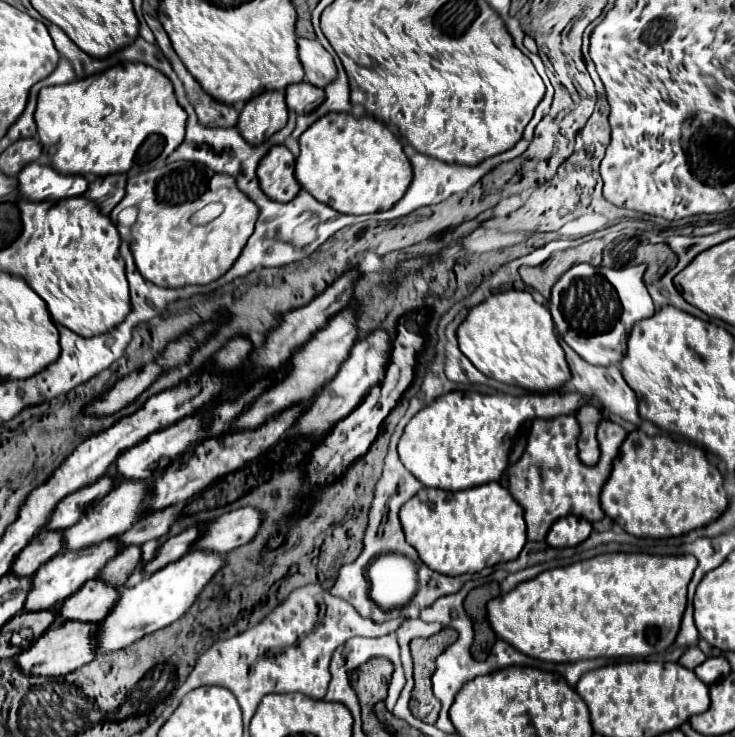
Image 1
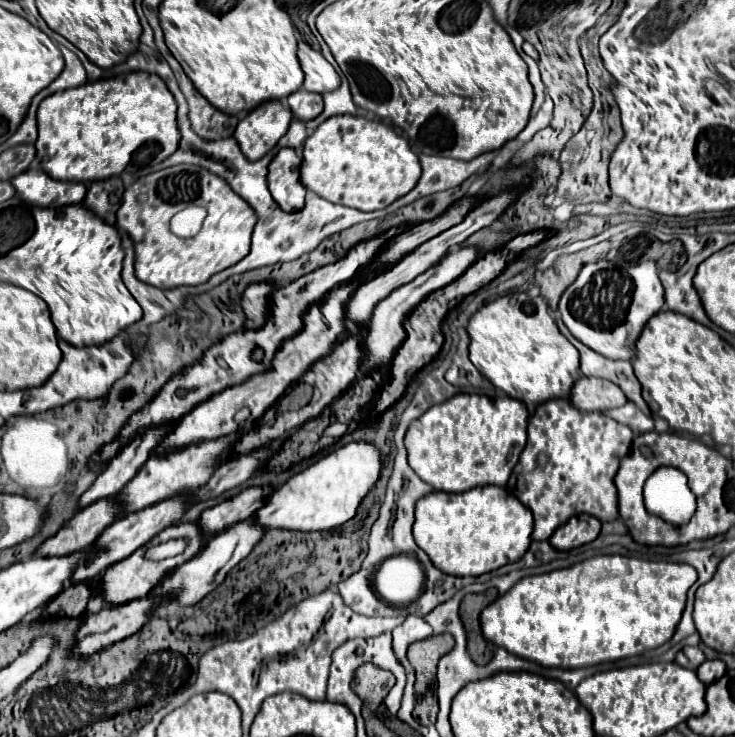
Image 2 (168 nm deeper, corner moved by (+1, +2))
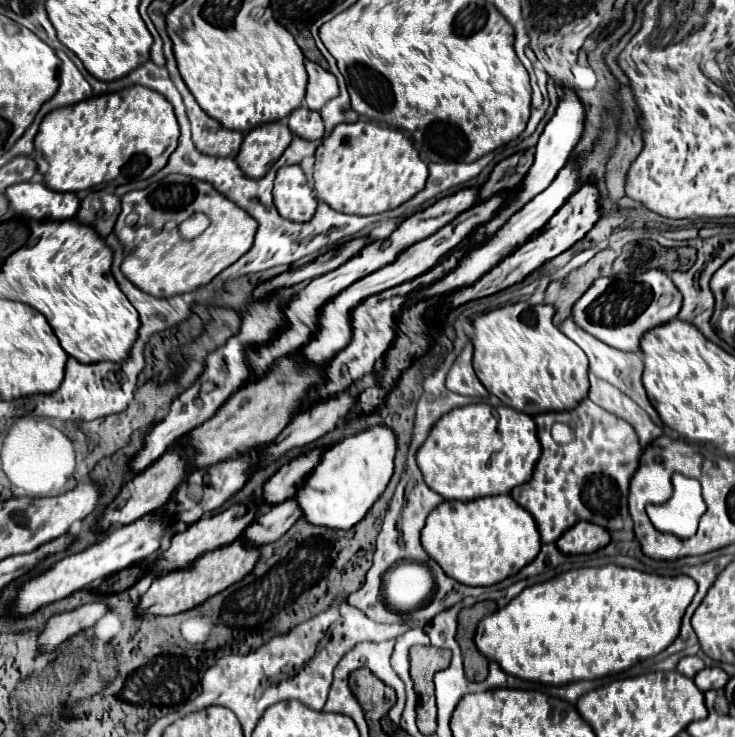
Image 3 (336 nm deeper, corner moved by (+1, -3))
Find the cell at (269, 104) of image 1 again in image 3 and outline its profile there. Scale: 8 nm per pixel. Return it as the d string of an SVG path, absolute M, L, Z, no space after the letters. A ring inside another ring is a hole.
M264 123L244 137L236 161L246 177L262 177L262 173L266 173L266 169L280 159L290 141L292 133L286 123Z

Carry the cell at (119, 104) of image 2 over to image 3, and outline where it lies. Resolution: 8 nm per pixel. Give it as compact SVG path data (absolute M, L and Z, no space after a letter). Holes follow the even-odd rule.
M132 85L118 93L94 95L74 105L52 109L40 123L38 135L34 139L34 161L38 171L44 177L44 185L60 193L78 193L78 191L98 191L112 185L120 175L126 179L148 179L160 171L168 157L178 145L178 121L174 107L158 91Z

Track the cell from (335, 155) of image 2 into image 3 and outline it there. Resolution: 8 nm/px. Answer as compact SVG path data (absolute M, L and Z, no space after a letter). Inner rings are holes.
M372 121L336 125L336 129L328 137L324 137L316 149L316 163L314 163L316 197L342 213L374 215L374 213L384 213L388 209L396 209L398 205L414 197L418 191L422 191L426 179L428 179L428 167L418 157L418 151L414 149L412 141L402 131L380 127Z

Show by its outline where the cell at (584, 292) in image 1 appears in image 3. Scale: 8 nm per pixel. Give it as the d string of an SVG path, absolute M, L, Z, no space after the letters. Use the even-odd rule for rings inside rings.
M650 269L642 275L614 275L598 277L588 291L574 303L572 319L574 323L596 337L598 341L628 353L640 351L640 339L646 329L662 325L678 315L682 305L682 295L670 281L670 277L660 269Z

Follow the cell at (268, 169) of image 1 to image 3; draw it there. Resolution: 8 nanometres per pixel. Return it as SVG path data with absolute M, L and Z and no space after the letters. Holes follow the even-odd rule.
M286 165L276 171L272 195L278 213L290 221L308 221L316 211L312 187L300 165Z

